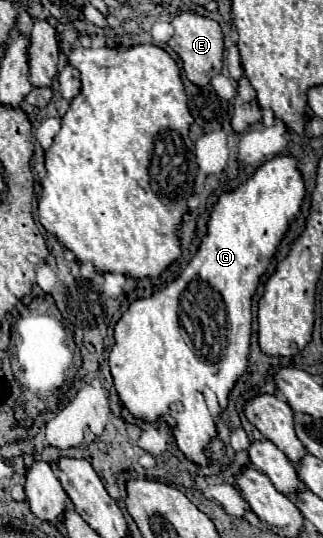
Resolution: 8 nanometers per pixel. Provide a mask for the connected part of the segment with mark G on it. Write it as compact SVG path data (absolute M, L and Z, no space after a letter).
M277 156L265 162L243 186L223 194L217 200L207 224L207 234L183 274L165 290L155 292L151 298L135 300L115 324L115 346L109 352L109 368L119 400L135 418L143 422L153 424L165 420L175 436L177 448L193 464L209 464L205 448L217 436L217 416L209 412L203 390L211 388L217 396L219 408L227 408L229 392L247 368L253 294L257 290L259 278L275 258L289 224L299 216L303 198L305 184L293 156Z

